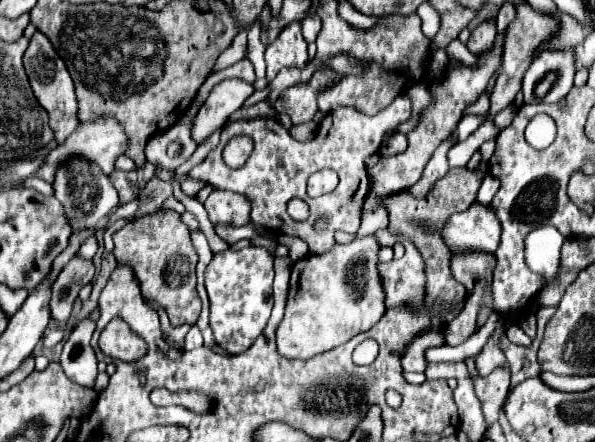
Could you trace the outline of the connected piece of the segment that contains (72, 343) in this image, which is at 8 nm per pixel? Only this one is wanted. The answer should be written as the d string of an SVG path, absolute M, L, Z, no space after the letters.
M85 318L67 338L63 352L61 352L61 366L69 380L79 386L93 388L97 378L97 358L89 340L93 336L95 322Z

